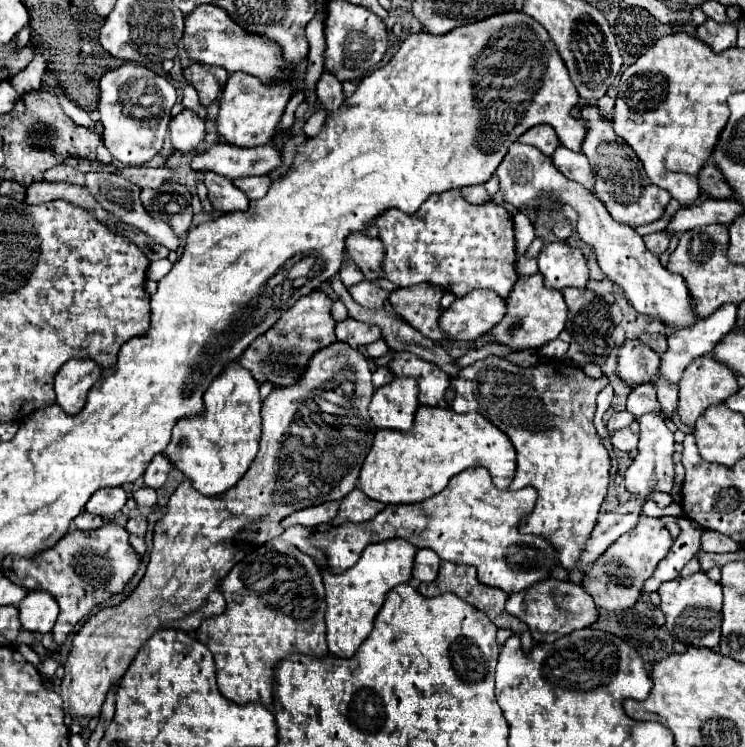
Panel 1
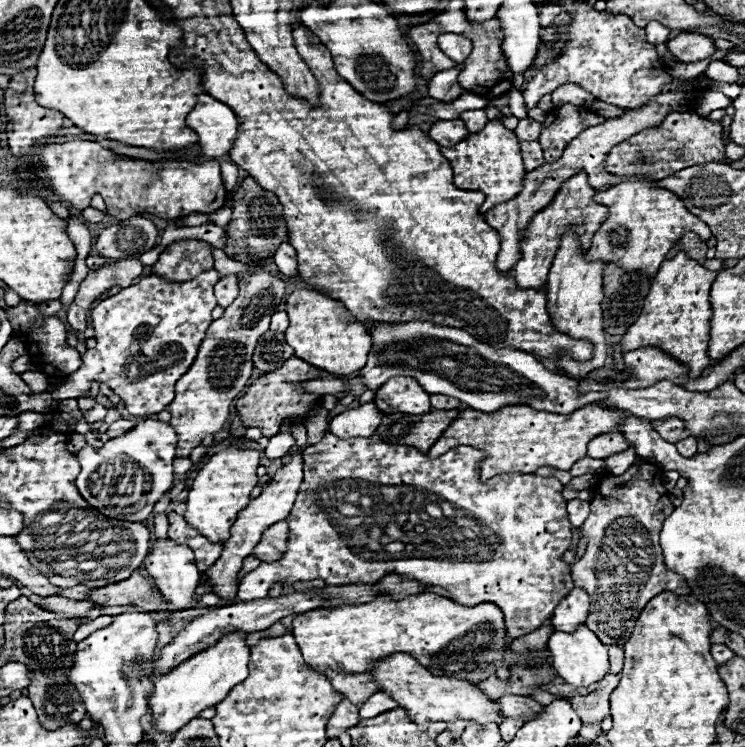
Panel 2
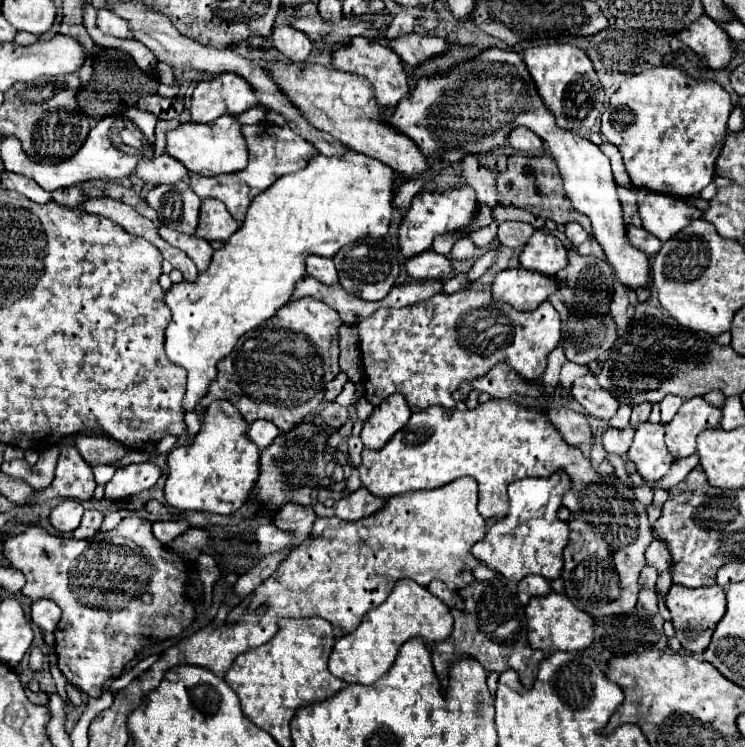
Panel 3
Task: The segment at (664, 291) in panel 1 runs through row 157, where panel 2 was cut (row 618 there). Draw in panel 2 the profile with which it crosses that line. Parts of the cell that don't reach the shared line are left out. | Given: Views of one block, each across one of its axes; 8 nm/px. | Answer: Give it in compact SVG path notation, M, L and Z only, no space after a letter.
M326 432L322 440L314 446L304 448L304 480L300 486L300 492L296 496L294 508L288 514L288 542L286 552L276 562L262 562L256 570L248 572L244 580L238 586L238 598L240 600L256 600L266 598L272 584L294 584L294 582L310 582L310 580L322 580L326 586L344 586L344 584L374 584L380 578L388 574L400 574L408 576L410 580L440 586L450 592L450 600L464 606L474 606L480 602L492 602L496 604L506 618L506 630L510 638L524 636L544 624L548 616L552 616L556 604L574 588L570 578L570 566L562 562L562 554L570 548L572 542L572 524L568 522L566 514L566 500L562 498L564 484L560 484L554 476L542 478L532 474L508 474L508 476L494 476L486 484L480 482L480 464L484 460L484 450L478 450L474 446L456 446L442 454L440 458L428 458L424 452L412 448L412 446L400 446L400 444L388 444L380 440L380 436L370 438L354 438L354 440L340 440L338 436L332 436Z

